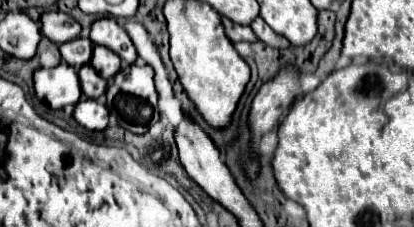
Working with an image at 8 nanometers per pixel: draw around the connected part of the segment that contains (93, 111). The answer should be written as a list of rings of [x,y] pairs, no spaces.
[[[81,99],[75,105],[75,121],[89,129],[89,131],[103,131],[107,127],[107,107],[101,101],[91,101],[91,99]]]

